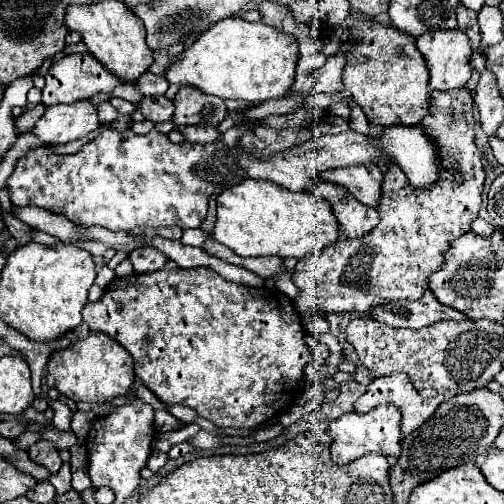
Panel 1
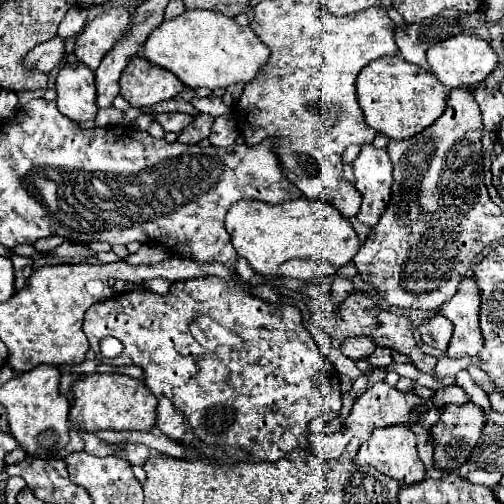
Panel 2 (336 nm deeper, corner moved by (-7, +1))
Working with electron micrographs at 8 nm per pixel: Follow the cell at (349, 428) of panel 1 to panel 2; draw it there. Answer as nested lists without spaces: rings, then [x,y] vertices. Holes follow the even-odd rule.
[[[390,425],[390,427],[376,429],[372,433],[372,439],[360,445],[360,449],[354,457],[354,463],[372,465],[380,473],[384,473],[396,481],[404,481],[406,485],[414,485],[414,483],[420,483],[426,479],[426,467],[420,461],[418,451],[416,451],[416,435],[406,425]]]

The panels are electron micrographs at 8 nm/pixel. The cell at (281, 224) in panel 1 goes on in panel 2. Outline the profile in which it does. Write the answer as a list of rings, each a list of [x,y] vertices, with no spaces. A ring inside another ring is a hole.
[[[292,199],[278,205],[238,201],[226,213],[226,231],[238,257],[246,259],[254,273],[300,281],[334,275],[360,249],[360,239],[350,221],[332,205],[316,199]]]

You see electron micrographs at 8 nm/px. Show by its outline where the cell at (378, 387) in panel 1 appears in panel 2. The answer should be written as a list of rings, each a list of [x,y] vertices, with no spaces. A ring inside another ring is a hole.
[[[378,381],[356,399],[350,415],[344,421],[342,431],[334,433],[334,435],[314,433],[310,437],[310,441],[318,453],[328,457],[328,453],[338,455],[346,447],[346,443],[354,437],[358,437],[360,441],[368,441],[368,437],[372,437],[372,431],[376,427],[388,427],[388,425],[402,423],[402,425],[408,425],[412,429],[412,433],[422,435],[422,433],[428,433],[432,429],[432,425],[436,425],[438,417],[440,417],[440,409],[436,409],[430,401],[418,397],[416,393],[402,393],[396,387],[390,387],[386,381]]]

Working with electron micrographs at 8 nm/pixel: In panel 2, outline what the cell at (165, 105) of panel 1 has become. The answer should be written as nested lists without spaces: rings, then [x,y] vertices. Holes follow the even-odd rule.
[[[162,113],[156,115],[154,119],[164,127],[164,131],[174,131],[174,133],[180,133],[184,127],[192,123],[192,115],[184,115],[184,113]]]

